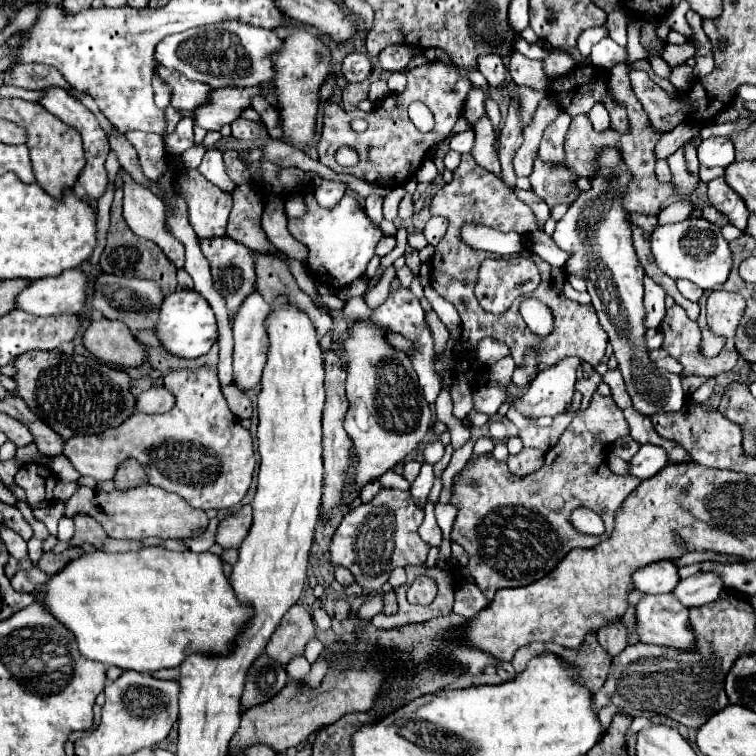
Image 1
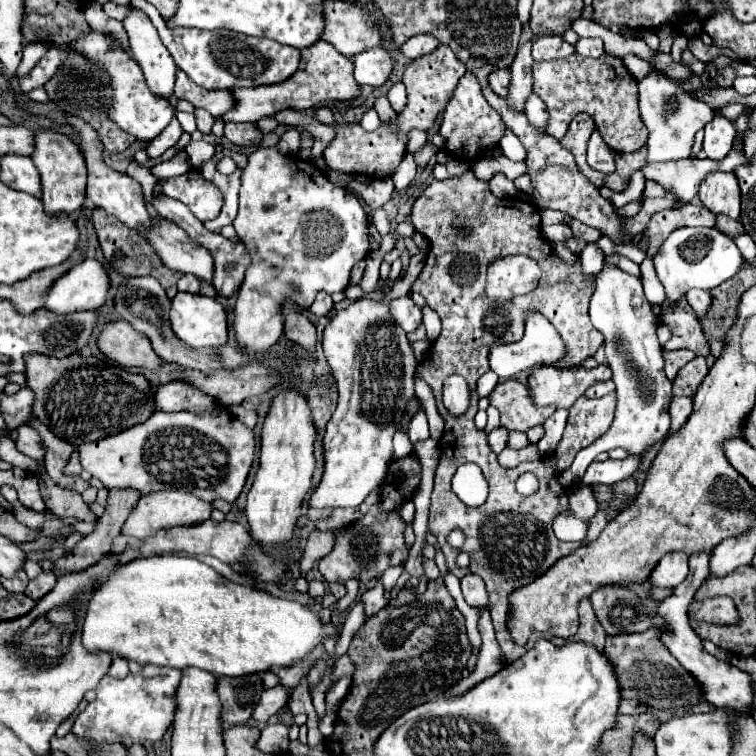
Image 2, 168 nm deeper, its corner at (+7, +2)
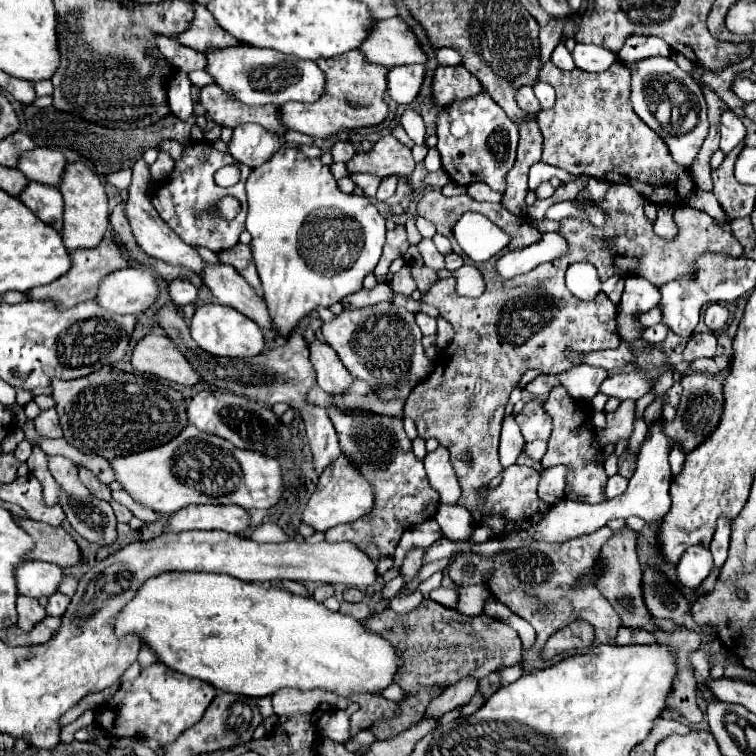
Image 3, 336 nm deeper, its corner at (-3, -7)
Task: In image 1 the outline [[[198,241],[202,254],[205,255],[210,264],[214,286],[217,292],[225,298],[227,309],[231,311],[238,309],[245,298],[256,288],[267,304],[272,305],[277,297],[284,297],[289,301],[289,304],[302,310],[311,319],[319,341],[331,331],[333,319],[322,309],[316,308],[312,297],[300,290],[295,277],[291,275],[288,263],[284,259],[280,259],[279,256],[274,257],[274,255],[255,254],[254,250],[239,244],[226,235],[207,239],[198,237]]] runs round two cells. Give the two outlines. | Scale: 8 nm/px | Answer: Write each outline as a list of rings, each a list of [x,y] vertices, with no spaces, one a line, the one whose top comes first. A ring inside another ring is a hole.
[[[216,236],[212,238],[198,237],[199,246],[202,250],[202,254],[207,258],[212,275],[214,286],[225,298],[227,309],[233,311],[238,309],[245,298],[254,291],[256,287],[256,271],[254,271],[255,252],[239,244],[236,240],[230,238],[230,236]]]
[[[255,254],[254,271],[256,271],[255,288],[267,304],[272,305],[277,297],[284,297],[289,304],[302,310],[311,319],[319,341],[331,331],[333,319],[322,309],[316,308],[312,297],[300,290],[284,259],[274,255]]]

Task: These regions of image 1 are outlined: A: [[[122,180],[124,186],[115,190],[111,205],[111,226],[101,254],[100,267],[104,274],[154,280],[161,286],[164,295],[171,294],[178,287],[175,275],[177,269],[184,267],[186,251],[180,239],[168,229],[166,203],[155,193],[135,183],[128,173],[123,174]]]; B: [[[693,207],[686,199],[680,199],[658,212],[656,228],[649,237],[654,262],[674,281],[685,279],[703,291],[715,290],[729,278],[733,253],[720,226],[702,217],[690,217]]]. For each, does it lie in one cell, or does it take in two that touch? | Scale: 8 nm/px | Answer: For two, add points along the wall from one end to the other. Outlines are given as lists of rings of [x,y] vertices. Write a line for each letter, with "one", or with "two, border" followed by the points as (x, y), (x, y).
A: two, border (123, 188), (123, 216), (126, 225), (136, 235), (152, 241), (177, 268)
B: two, border (689, 217), (672, 222), (656, 227)

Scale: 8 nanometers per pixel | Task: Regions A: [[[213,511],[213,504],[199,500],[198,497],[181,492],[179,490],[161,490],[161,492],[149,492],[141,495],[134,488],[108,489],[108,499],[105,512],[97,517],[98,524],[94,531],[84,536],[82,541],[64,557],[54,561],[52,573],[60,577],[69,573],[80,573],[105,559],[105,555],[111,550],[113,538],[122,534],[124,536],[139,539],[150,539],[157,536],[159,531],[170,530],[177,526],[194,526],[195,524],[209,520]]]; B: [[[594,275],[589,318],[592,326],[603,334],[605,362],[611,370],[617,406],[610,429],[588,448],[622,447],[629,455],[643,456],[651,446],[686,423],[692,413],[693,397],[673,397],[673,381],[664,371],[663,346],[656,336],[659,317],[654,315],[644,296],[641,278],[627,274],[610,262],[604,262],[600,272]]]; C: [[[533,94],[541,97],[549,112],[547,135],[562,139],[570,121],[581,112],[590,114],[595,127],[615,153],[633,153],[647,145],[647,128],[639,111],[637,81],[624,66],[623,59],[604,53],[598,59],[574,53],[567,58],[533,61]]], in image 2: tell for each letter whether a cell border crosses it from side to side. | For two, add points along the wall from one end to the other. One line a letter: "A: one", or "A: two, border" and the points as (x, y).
A: two, border (141, 495), (123, 521), (120, 528), (121, 533)
B: two, border (673, 397), (668, 409), (670, 416), (669, 432)
C: one

